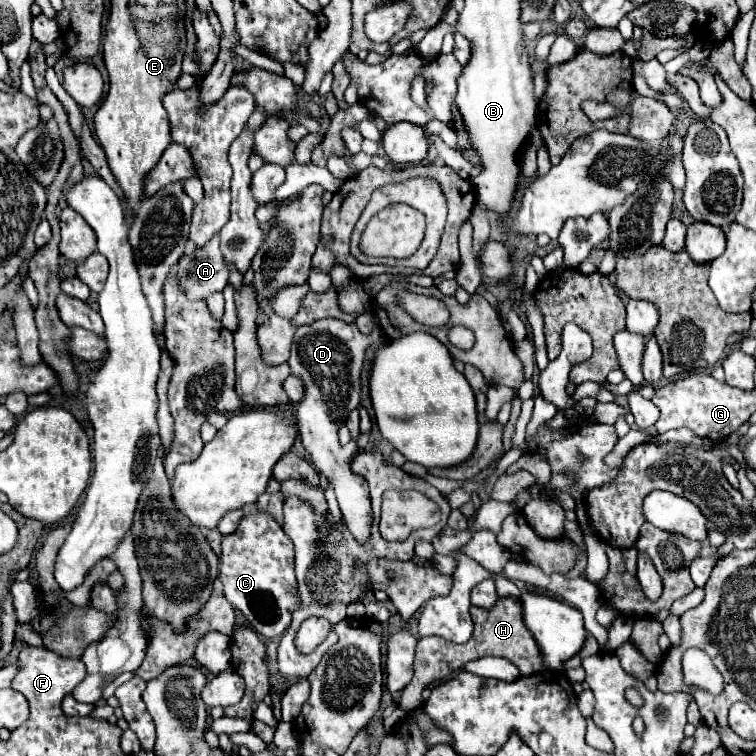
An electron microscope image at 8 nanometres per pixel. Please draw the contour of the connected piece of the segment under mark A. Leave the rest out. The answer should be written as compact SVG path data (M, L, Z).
M254 109L252 117L248 119L248 133L240 133L230 149L228 149L228 161L234 169L234 177L232 177L232 217L230 221L224 225L224 229L220 229L220 233L214 237L214 243L208 243L204 247L198 247L192 255L184 253L180 257L180 263L176 265L176 269L172 271L172 275L180 277L180 287L188 293L188 299L202 299L206 301L208 295L216 293L216 291L224 291L224 287L228 285L228 275L230 275L230 267L234 267L238 273L246 273L250 269L250 261L256 255L260 243L264 241L264 235L258 227L258 221L254 217L256 211L256 201L250 193L250 169L248 169L248 157L252 155L252 133L256 129L260 129L260 125L264 125L264 113L260 113L260 109Z

